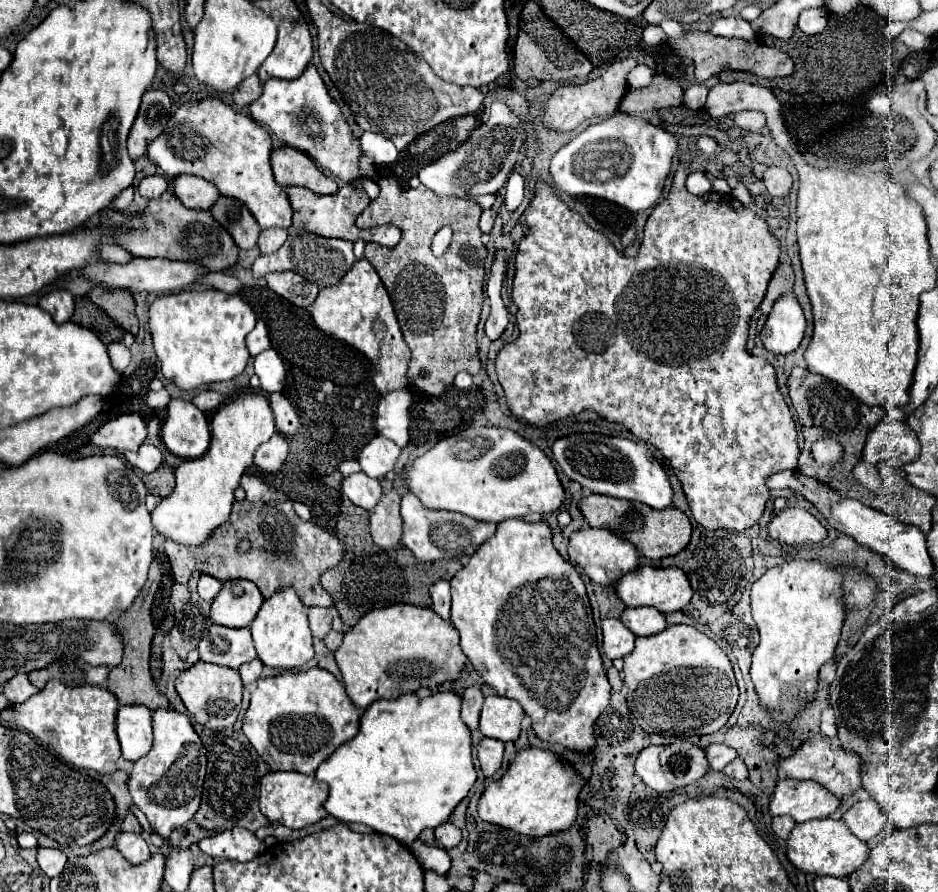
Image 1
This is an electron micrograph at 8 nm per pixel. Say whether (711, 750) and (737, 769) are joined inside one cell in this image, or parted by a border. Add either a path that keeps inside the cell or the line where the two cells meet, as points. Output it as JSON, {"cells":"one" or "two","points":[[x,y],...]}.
{"cells":"two","points":[[723,772],[723,768],[726,767],[726,765],[728,765],[730,761],[733,761],[735,758],[738,758]]}

